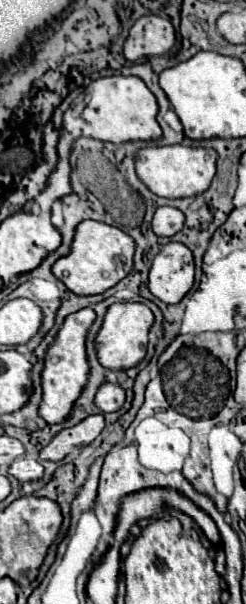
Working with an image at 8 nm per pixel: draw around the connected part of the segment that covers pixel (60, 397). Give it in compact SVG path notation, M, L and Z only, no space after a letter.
M86 307L86 309L80 309L72 315L68 315L62 329L58 331L54 343L48 347L44 371L42 371L44 393L42 393L42 403L40 403L40 415L48 425L64 423L70 417L70 411L72 411L76 399L80 397L80 393L84 391L84 387L88 383L90 365L88 365L88 357L86 357L86 335L94 321L96 321L96 313L92 307Z

